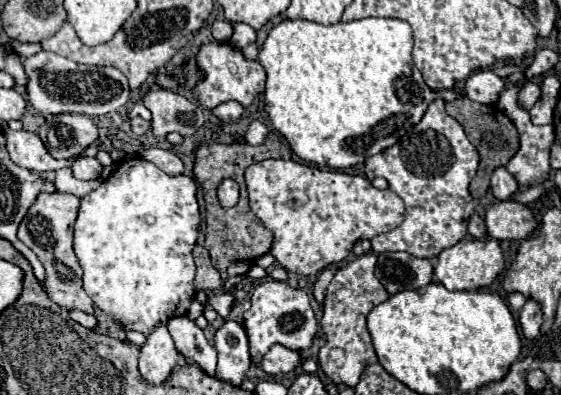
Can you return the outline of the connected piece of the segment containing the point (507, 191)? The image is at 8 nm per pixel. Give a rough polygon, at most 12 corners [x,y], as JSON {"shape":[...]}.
{"shape":[[506,167],[490,175],[490,189],[496,199],[510,199],[518,181]]}

